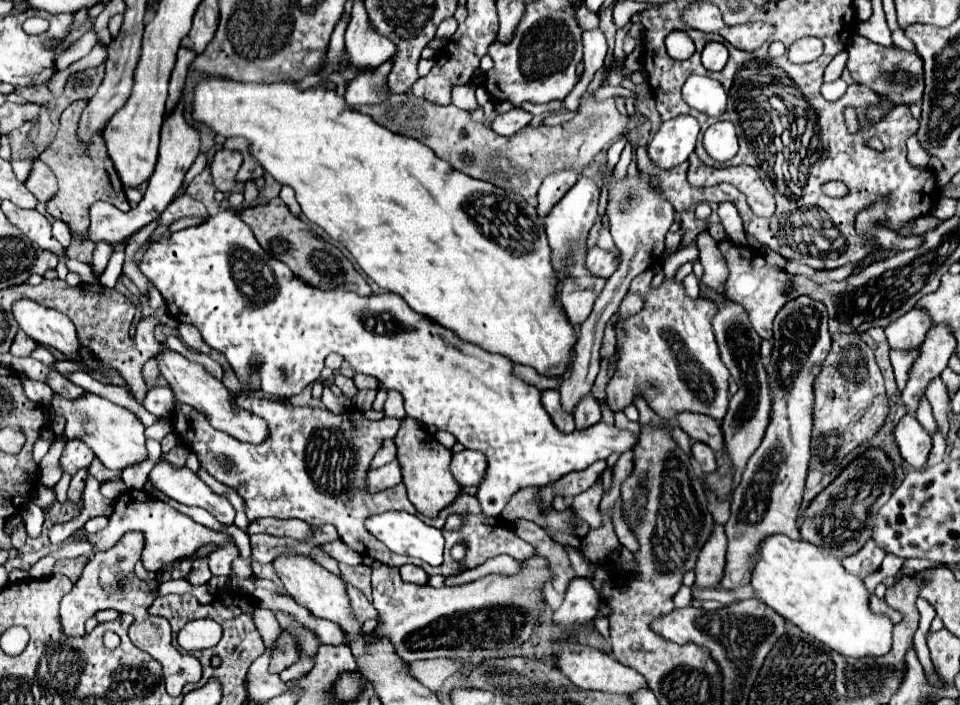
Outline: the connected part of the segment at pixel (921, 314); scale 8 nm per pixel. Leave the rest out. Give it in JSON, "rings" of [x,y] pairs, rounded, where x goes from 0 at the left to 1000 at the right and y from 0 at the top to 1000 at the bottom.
{"rings":[[[948,440],[933,457],[929,457],[922,467],[924,484],[929,496],[956,496],[963,488],[965,471],[971,462],[969,448],[963,440]]]}

